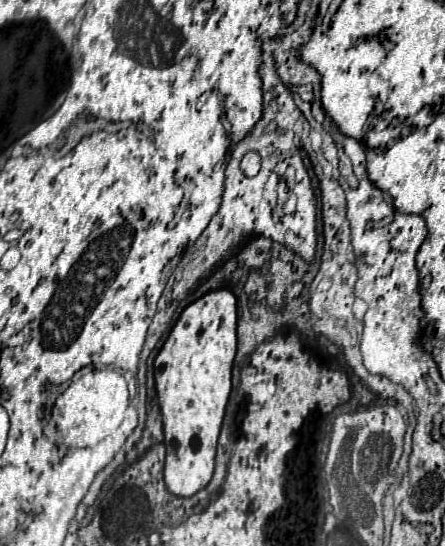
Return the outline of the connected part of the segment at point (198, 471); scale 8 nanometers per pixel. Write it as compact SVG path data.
M212 290L188 304L180 318L176 320L170 336L154 358L154 380L160 402L160 412L164 418L164 446L166 446L166 464L164 480L172 494L192 496L204 488L214 472L214 456L220 424L224 418L226 402L232 390L232 362L236 354L236 298L230 290Z

